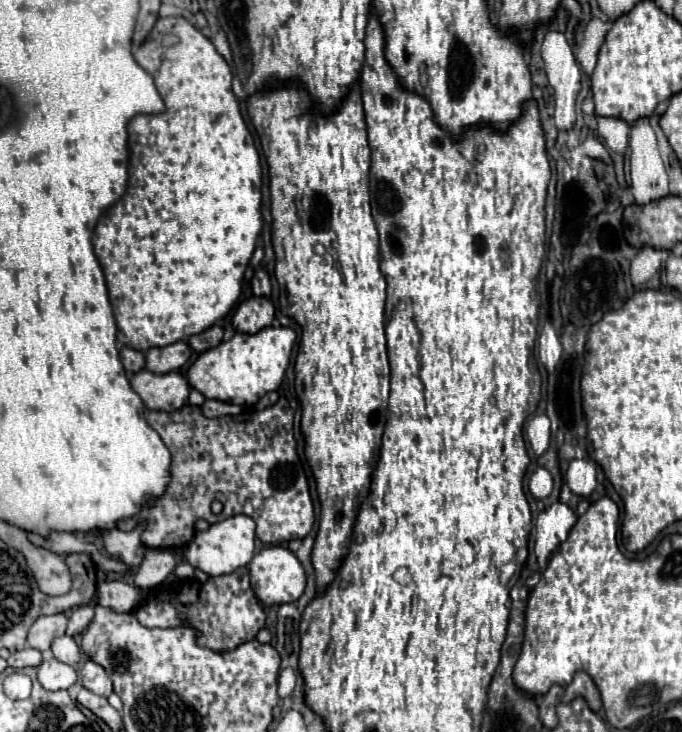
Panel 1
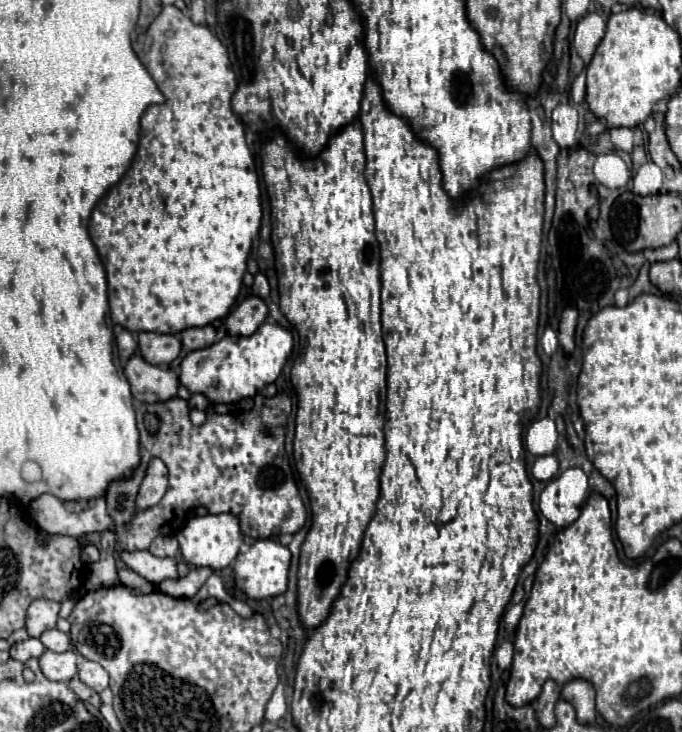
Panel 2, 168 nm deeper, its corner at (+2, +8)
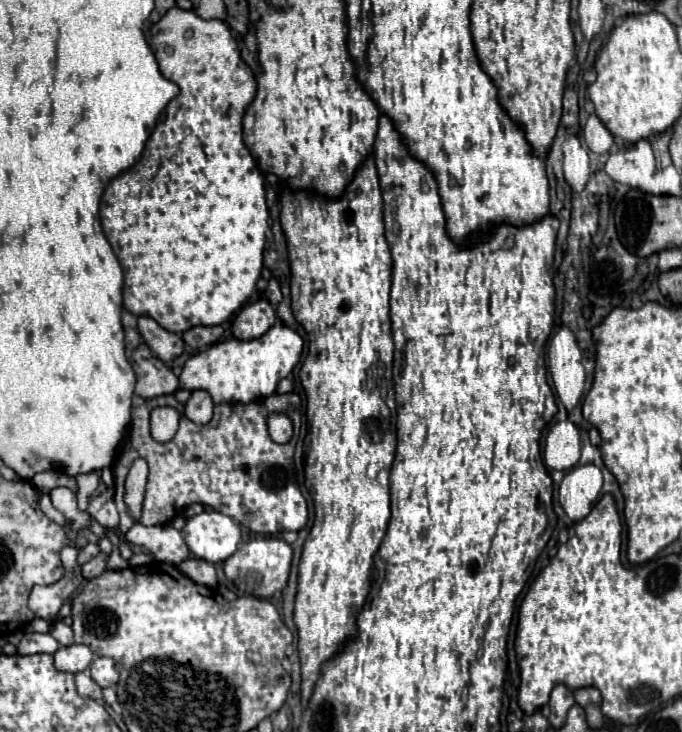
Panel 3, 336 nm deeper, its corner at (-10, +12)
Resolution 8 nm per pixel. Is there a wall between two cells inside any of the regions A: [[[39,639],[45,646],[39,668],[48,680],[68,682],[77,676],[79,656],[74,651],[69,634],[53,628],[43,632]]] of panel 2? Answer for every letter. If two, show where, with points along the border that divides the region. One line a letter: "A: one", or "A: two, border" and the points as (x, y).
A: two, border (72, 648), (59, 652), (45, 649)

